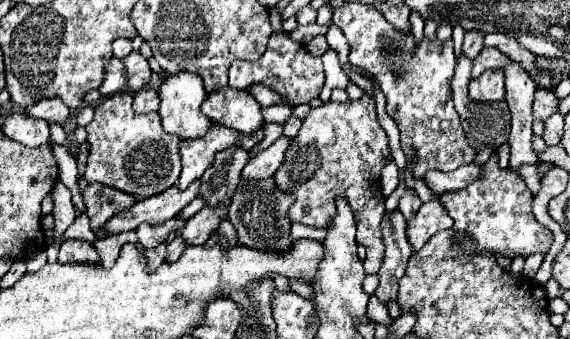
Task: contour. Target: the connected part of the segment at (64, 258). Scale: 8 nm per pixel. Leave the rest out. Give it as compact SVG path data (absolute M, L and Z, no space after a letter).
M65 241L59 249L59 263L99 263L95 247L87 241Z

